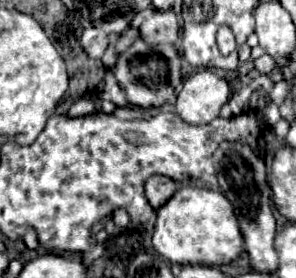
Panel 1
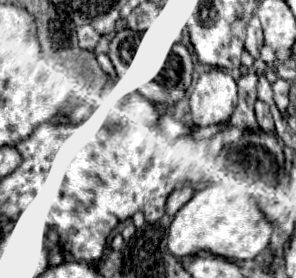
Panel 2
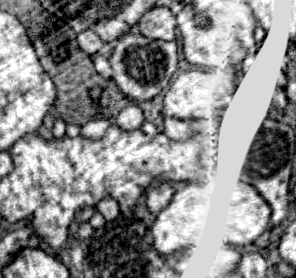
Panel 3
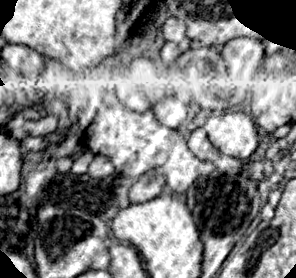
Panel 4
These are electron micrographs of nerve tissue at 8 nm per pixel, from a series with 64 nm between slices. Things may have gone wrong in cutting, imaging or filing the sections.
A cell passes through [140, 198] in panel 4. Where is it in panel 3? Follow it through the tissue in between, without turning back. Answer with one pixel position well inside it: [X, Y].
[159, 197]

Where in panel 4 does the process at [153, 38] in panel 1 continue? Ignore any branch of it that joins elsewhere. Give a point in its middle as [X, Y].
[242, 57]

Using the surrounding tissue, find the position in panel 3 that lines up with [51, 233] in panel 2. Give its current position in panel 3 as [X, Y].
[24, 226]

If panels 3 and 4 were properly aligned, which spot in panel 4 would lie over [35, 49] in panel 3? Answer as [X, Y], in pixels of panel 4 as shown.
[122, 3]

